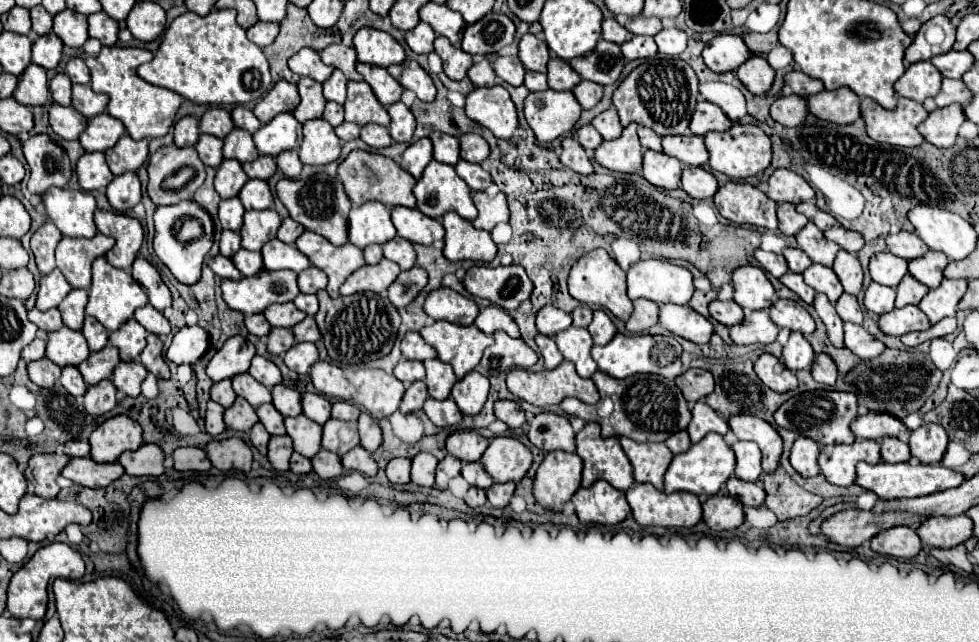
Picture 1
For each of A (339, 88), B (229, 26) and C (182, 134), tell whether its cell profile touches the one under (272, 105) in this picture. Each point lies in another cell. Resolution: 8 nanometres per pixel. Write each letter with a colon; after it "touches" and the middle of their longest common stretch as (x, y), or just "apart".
A: apart
B: touches (263, 96)
C: apart

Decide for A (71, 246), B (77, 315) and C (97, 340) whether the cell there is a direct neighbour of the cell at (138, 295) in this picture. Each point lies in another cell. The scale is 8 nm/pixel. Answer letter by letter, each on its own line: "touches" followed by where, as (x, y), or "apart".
A: touches (90, 270)
B: touches (87, 302)
C: touches (98, 321)

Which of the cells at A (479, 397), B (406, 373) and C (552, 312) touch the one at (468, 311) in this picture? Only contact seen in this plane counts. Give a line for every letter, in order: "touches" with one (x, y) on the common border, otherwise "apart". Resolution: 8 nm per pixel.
A: apart
B: apart
C: apart

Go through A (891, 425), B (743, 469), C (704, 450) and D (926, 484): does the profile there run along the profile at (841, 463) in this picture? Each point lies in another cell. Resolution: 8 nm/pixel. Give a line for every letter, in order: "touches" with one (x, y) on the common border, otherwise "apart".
A: touches (869, 439)
B: apart
C: apart
D: touches (867, 463)

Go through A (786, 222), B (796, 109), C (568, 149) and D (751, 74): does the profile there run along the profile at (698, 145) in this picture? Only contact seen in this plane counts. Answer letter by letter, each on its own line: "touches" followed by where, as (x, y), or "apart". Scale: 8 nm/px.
A: apart
B: apart
C: apart
D: apart

